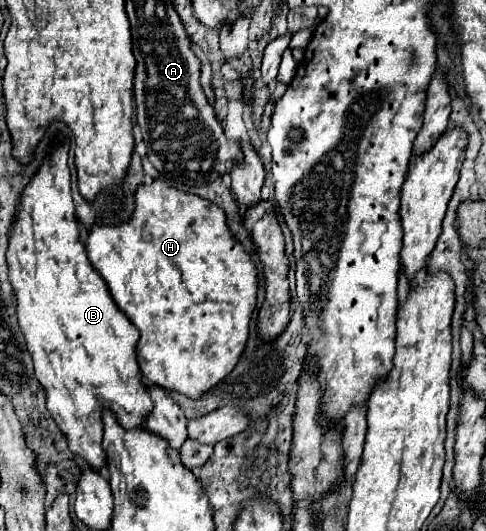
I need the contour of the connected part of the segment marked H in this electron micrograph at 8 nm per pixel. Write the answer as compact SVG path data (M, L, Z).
M163 180L139 186L133 218L121 226L93 226L87 236L87 256L105 280L117 308L137 326L141 340L137 360L149 384L199 400L237 366L257 304L257 266L235 240L225 212L195 194L171 188Z

